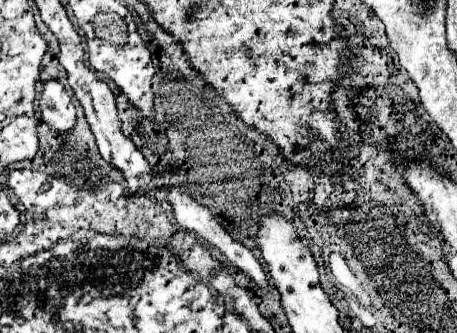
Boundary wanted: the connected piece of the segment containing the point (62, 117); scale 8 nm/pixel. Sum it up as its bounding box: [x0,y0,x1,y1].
[41,80,75,132]

